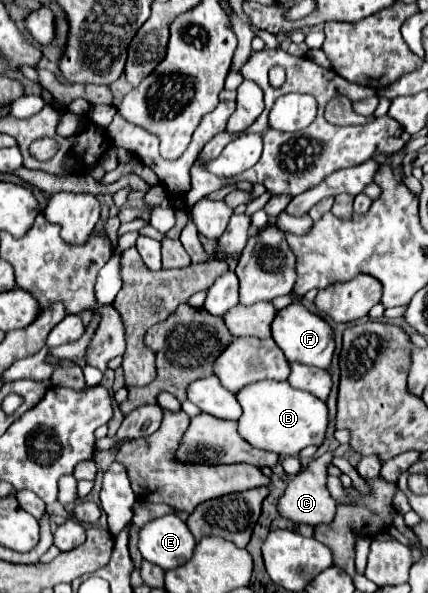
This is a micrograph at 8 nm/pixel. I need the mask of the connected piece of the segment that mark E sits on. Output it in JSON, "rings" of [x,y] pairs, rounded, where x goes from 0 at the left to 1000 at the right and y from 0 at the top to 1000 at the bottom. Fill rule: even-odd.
{"rings":[[[411,867],[374,870],[327,894],[322,924],[336,944],[383,961],[407,961],[435,951],[453,934],[453,921],[458,911],[449,897]]]}

